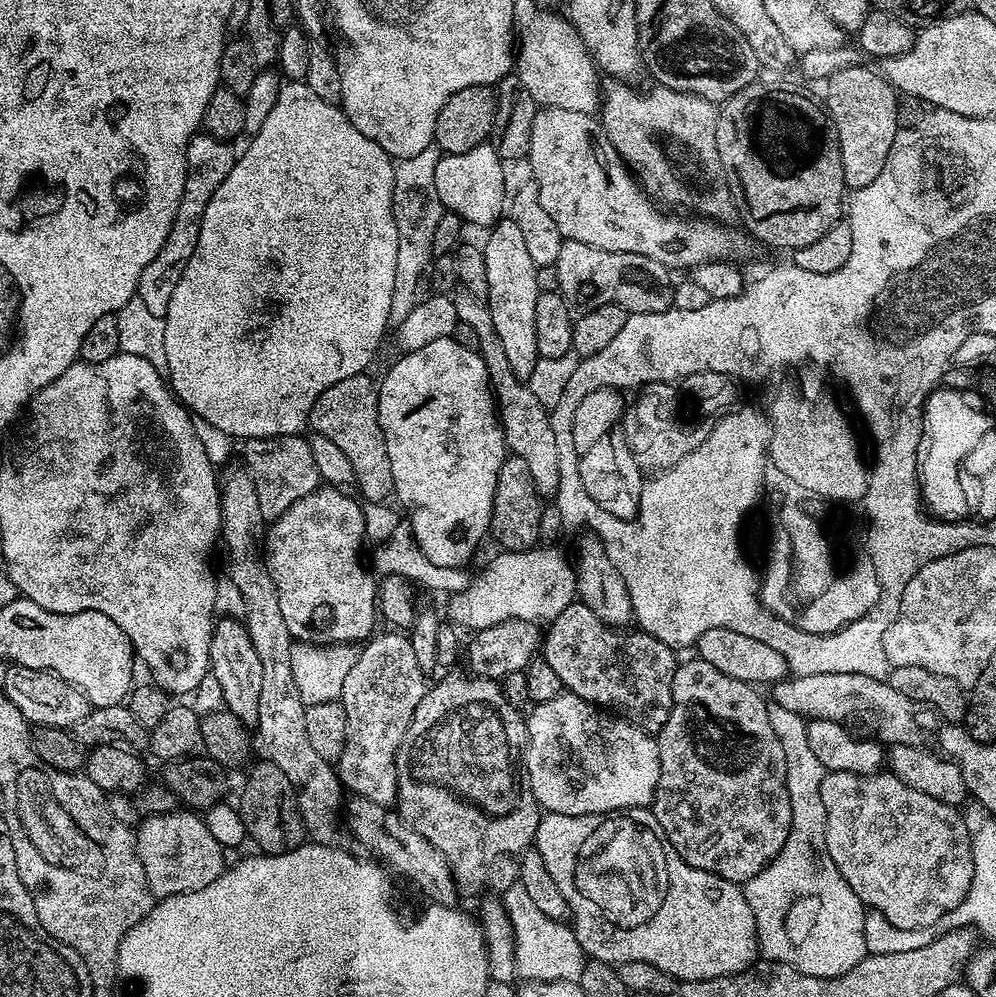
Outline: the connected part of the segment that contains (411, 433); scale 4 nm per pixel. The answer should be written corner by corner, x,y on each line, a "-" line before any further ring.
454,339
438,340
416,349
413,352
404,352
401,360
389,370
378,384
380,397
378,398
378,422
382,426
382,434
386,438
386,454
390,454
390,470
394,473
394,486
392,487
395,499
400,499
399,507
408,511
406,522
412,528
418,546
422,546
422,554
434,562
434,566
450,566
451,568
464,568
467,560
476,552
476,547
483,542
484,536
490,532
490,518
494,506
494,486
498,482
498,470
502,470
502,462
506,455
504,432
500,429
500,418
496,410
496,402
492,395
492,387
488,384
488,371
486,362
479,352
466,350

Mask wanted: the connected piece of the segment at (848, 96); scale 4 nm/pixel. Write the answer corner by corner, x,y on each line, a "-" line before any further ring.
854,62
849,68
838,70
828,77
826,87
826,111
832,121
832,128
836,131
836,141
842,154
844,187
855,190
870,186
870,182
882,174
890,146
894,146
896,133
901,129
896,109
898,93
877,69
875,72
872,68
863,68
860,62

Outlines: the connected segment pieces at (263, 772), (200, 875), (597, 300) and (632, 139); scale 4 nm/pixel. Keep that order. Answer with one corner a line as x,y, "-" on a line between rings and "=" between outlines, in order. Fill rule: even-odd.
266,758
261,761
251,770
251,775
244,784
238,809
247,837
253,840
263,855
272,856
289,852
305,843
307,832
297,806
293,784
271,760
=
173,810
145,816
135,829
136,853
146,870
146,882
153,897
177,896
197,892
217,880
226,871
225,849
207,830
203,815
192,810
=
565,240
554,265
556,288
569,305
580,310
617,304
633,312
666,312
672,307
674,280
664,276
662,262
642,254
626,254
-
577,304
577,305
576,305
=
620,78
605,79
598,109
604,133
624,163
638,173
657,201
689,208
692,211
689,213
700,218
717,222
728,222
731,216
733,219
730,186
722,158
718,158
716,131
720,114
717,105
673,88
652,86
649,92
639,92
628,84
631,83

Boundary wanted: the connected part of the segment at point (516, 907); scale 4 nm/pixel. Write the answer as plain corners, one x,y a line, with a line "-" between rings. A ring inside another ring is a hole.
519,882
512,884
503,893
502,901
515,934
517,975
525,981
579,981
588,960
573,927
563,921
546,918

